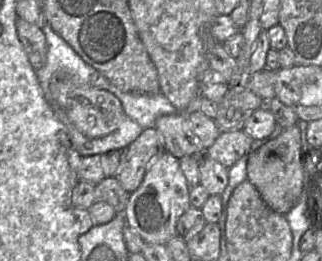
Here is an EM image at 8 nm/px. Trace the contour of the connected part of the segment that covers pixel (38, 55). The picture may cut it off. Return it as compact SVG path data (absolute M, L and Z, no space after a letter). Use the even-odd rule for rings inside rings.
M18 17L16 30L19 41L35 70L41 68L47 59L47 42L44 33L36 25Z

